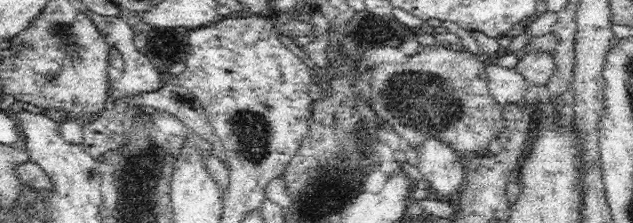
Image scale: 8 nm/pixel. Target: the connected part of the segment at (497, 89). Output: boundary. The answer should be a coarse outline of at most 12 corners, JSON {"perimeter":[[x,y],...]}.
{"perimeter":[[487,63],[491,96],[502,108],[525,104],[529,84],[515,68]]}

